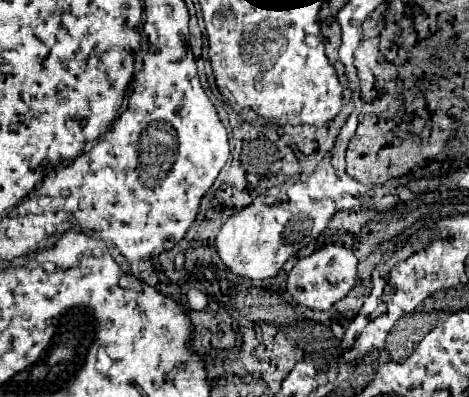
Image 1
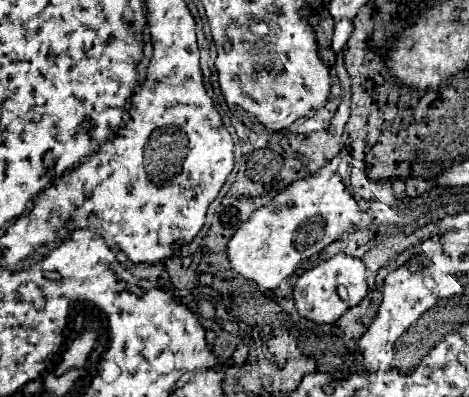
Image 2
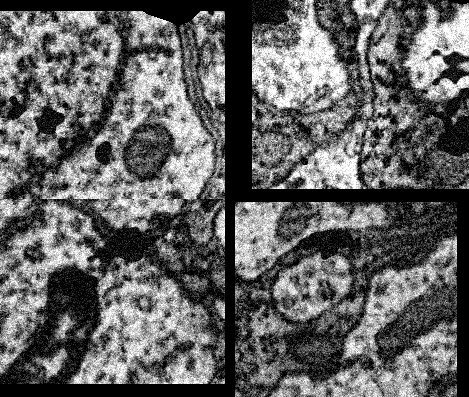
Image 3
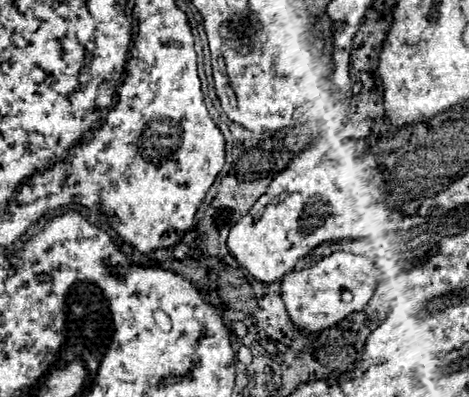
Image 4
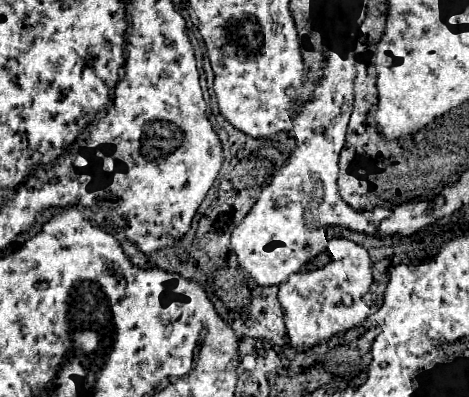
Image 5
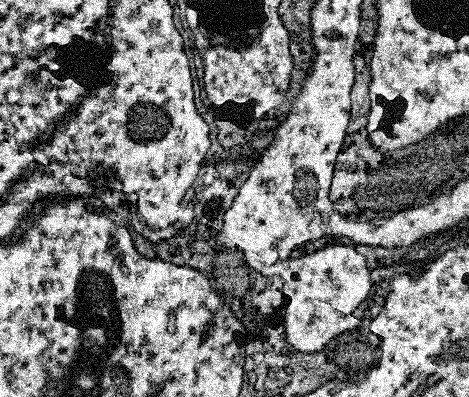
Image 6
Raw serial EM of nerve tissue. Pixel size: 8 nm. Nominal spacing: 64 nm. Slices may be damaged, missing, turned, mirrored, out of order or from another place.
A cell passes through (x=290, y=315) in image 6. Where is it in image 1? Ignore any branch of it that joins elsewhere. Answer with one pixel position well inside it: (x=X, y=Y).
(x=318, y=281)

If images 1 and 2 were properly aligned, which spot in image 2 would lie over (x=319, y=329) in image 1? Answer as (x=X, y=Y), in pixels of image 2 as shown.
(x=326, y=338)

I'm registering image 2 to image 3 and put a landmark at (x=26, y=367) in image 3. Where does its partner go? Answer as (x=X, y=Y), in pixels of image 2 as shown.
(x=43, y=389)

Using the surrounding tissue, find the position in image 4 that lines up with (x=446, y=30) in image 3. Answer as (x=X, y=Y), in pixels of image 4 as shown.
(x=426, y=35)

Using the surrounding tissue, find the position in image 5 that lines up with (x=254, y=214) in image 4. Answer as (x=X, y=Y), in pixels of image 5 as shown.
(x=254, y=219)

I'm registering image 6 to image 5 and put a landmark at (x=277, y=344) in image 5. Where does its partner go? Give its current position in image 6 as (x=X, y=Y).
(x=282, y=338)

